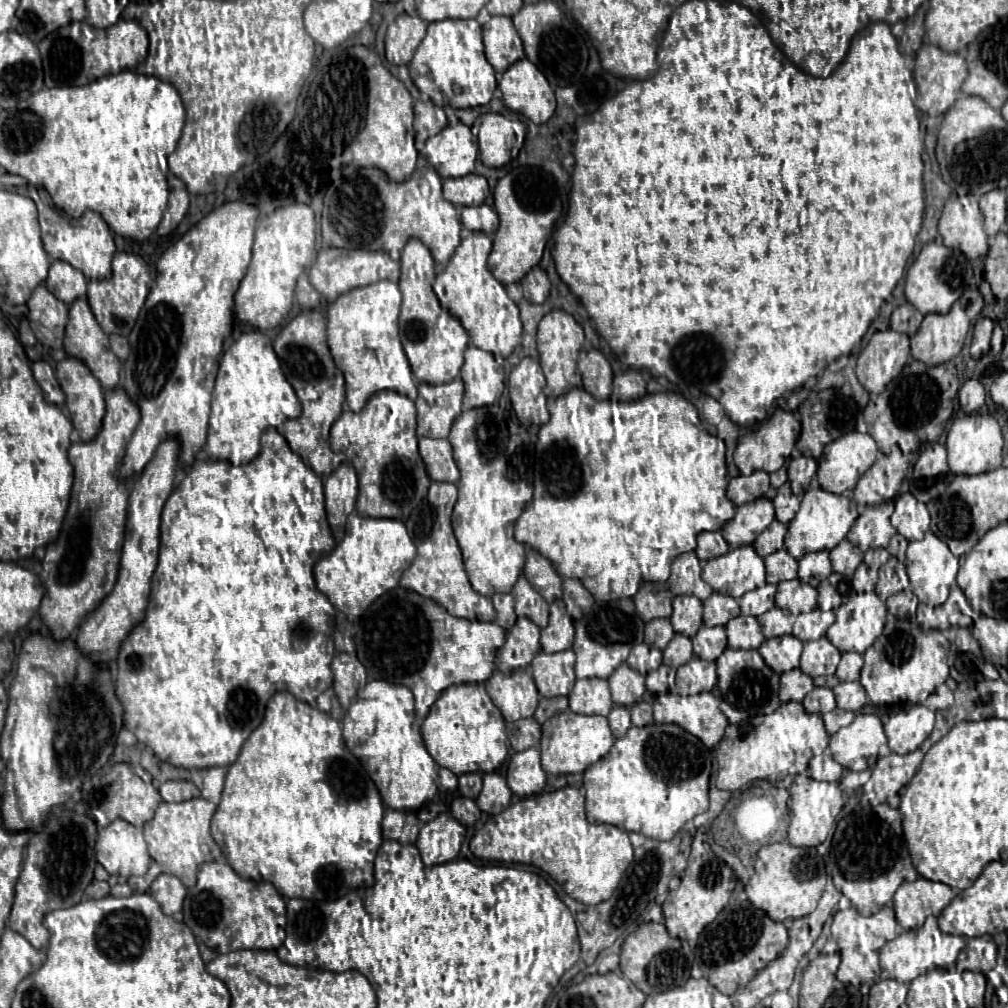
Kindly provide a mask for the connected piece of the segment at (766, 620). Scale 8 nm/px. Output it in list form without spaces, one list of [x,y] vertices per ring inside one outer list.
[[[773,607],[771,611],[763,613],[757,619],[759,619],[759,623],[763,627],[763,635],[767,639],[769,637],[781,637],[781,635],[791,633],[793,621],[795,621],[795,617],[787,609],[779,609],[779,607]]]

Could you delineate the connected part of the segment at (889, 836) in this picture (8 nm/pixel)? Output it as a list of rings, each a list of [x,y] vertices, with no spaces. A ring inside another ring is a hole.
[[[885,803],[867,811],[853,811],[839,819],[827,873],[833,877],[833,885],[861,915],[873,915],[893,899],[897,887],[907,879],[909,865],[911,857],[903,839],[901,813],[897,809]]]

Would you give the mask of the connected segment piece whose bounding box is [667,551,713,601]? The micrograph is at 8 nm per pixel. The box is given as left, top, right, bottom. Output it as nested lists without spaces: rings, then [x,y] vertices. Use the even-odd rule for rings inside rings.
[[[693,551],[683,553],[673,561],[667,583],[673,595],[695,595],[703,601],[713,593],[713,589],[701,579],[701,563]]]

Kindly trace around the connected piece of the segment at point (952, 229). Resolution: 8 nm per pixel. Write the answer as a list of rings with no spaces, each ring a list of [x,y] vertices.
[[[954,191],[939,217],[939,233],[943,243],[963,251],[967,259],[977,259],[987,253],[987,235],[983,227],[985,217],[977,207],[979,198],[973,193],[959,196]]]

